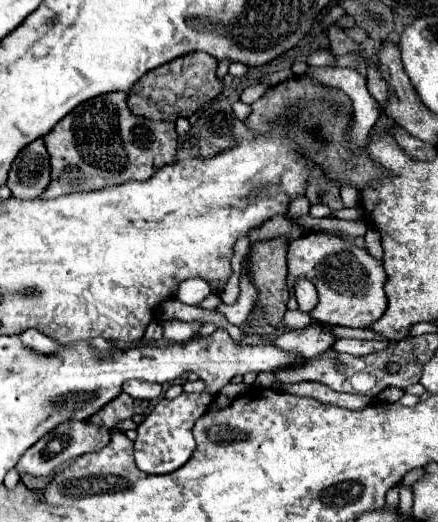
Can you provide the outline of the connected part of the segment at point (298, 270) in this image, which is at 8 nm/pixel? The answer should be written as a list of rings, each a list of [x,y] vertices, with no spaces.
[[[308,232],[292,240],[288,250],[288,288],[290,300],[288,308],[298,310],[294,284],[298,278],[308,278],[318,290],[318,304],[310,316],[322,324],[330,326],[352,326],[368,328],[386,312],[384,282],[386,272],[382,262],[376,260],[366,248],[358,248],[348,240],[332,236],[328,232]]]

